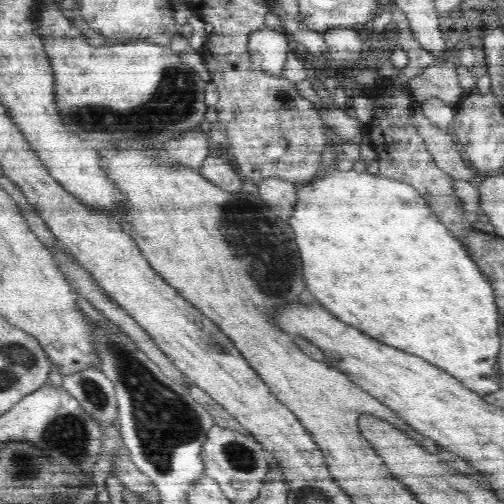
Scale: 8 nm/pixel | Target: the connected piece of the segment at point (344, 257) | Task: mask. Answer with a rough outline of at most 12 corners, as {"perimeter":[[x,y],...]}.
{"perimeter":[[297,186],[304,282],[336,319],[498,390],[493,286],[425,198]]}

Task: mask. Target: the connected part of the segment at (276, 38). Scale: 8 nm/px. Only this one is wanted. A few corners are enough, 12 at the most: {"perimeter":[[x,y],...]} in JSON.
{"perimeter":[[282,29],[248,36],[251,61],[282,76],[290,48]]}

